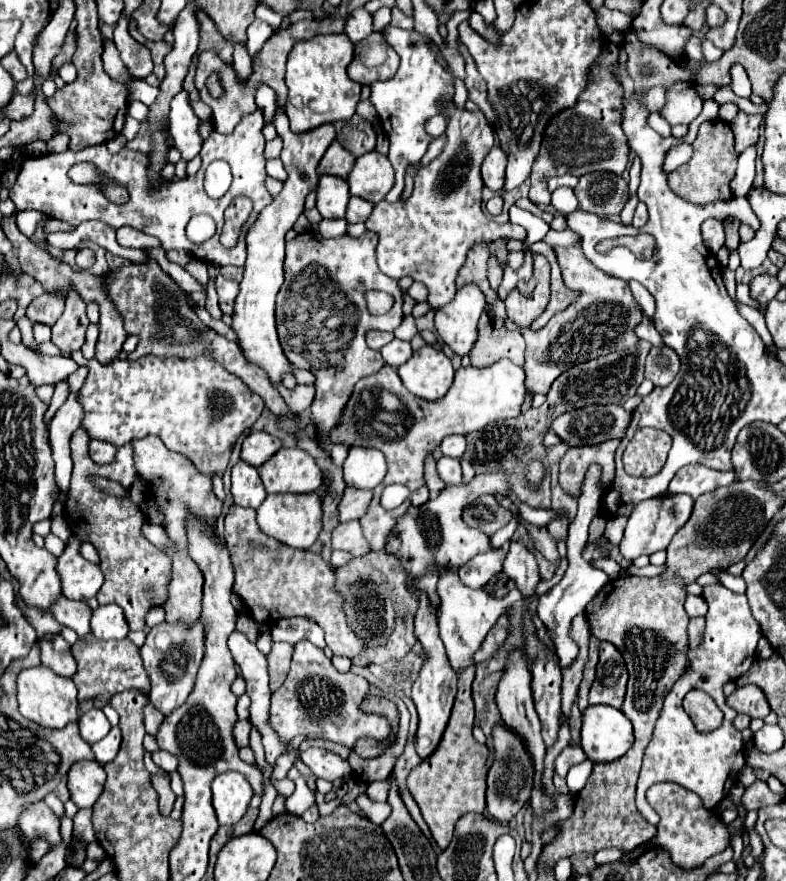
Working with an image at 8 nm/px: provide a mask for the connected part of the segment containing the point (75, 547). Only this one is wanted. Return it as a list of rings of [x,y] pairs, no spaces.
[[[71,539],[63,555],[57,559],[57,571],[63,583],[63,595],[73,601],[85,601],[97,595],[103,585],[99,565],[85,561],[79,555],[79,541]]]

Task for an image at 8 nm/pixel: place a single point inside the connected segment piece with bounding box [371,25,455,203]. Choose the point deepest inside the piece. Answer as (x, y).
(405, 103)

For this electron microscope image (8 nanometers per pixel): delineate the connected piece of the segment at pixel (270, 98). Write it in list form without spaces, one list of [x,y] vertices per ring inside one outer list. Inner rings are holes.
[[[259,85],[257,93],[255,95],[255,101],[264,113],[264,124],[267,125],[272,122],[275,116],[276,110],[276,96],[273,89],[267,85]]]

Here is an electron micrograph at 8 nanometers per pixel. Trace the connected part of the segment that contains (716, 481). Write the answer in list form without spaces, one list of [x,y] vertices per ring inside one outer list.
[[[699,463],[681,467],[677,471],[677,475],[673,477],[673,481],[669,483],[669,493],[687,493],[693,499],[697,499],[703,493],[711,493],[717,487],[729,485],[735,481],[735,473],[733,471],[715,471],[715,469],[707,469]]]

